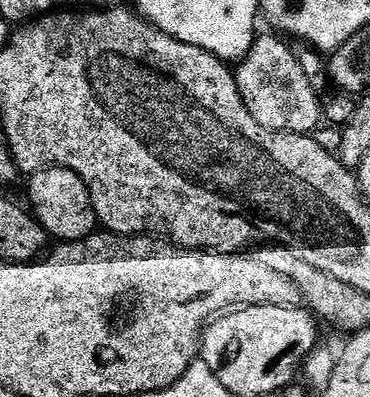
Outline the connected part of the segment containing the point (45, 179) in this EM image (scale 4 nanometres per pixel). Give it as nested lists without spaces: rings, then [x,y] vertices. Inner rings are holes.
[[[42,168],[39,172],[32,172],[26,177],[27,180],[27,200],[29,211],[39,225],[47,231],[48,237],[59,242],[70,242],[72,240],[84,240],[86,236],[92,235],[96,231],[97,221],[95,219],[95,207],[91,201],[91,192],[85,186],[85,182],[79,176],[73,174],[73,170],[68,168]]]

